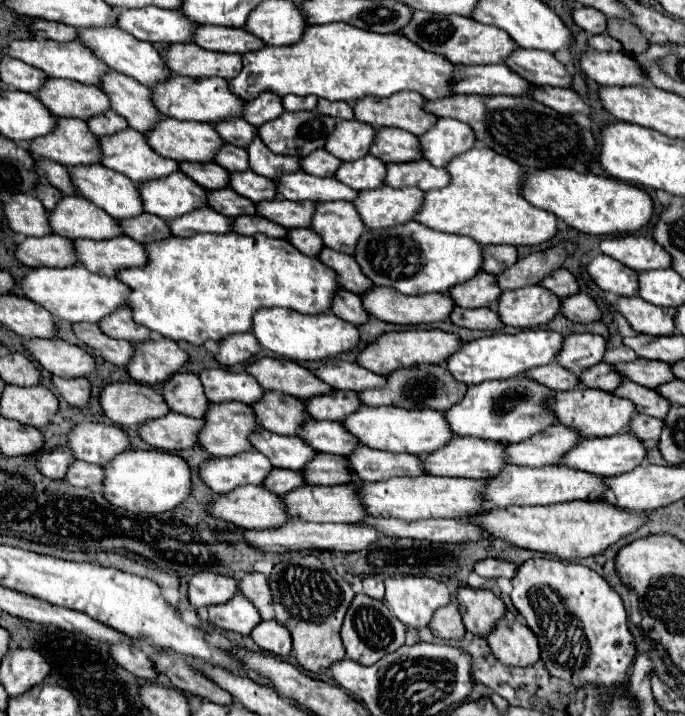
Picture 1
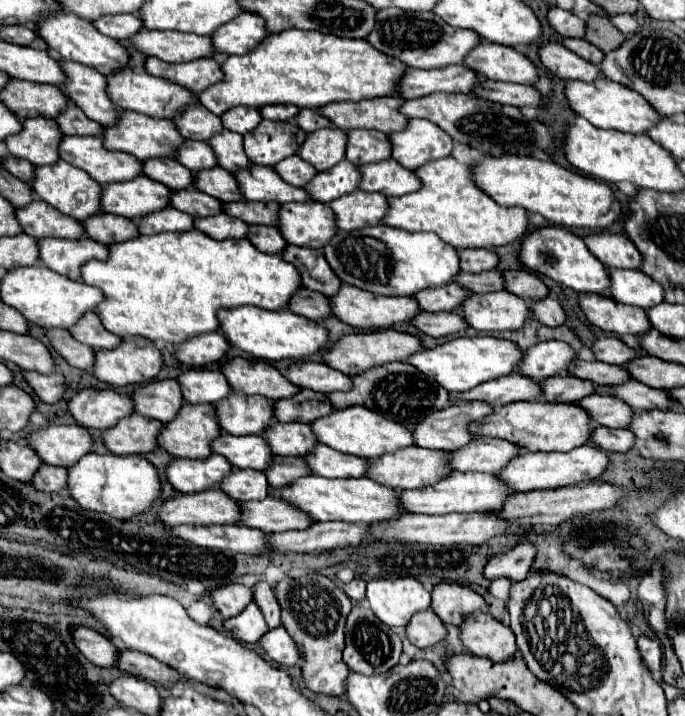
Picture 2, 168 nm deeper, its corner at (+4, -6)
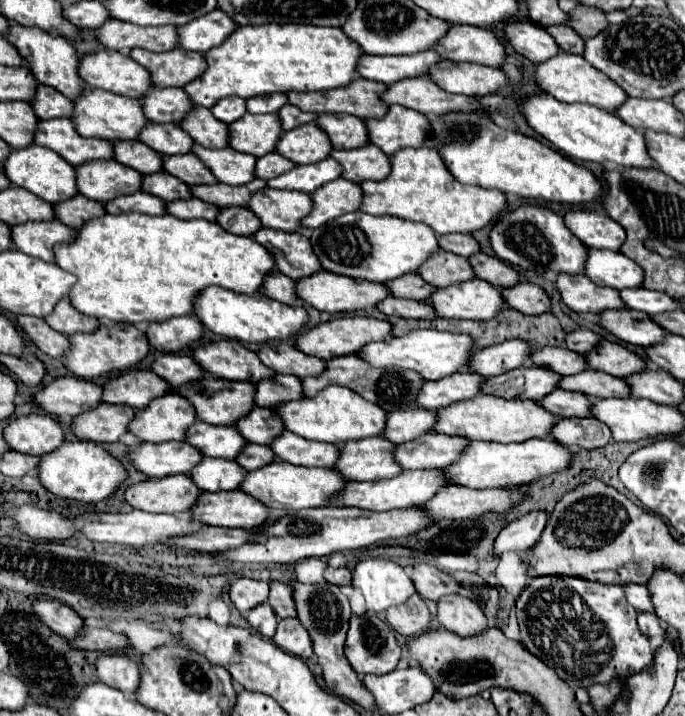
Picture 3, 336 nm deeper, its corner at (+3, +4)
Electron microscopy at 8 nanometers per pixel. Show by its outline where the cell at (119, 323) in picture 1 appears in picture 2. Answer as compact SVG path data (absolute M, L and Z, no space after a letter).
M86 312L76 326L70 328L70 332L74 334L76 340L96 348L96 350L112 350L114 346L122 344L122 338L120 336L114 336L110 332L104 330L102 326L102 320L96 316L96 312Z

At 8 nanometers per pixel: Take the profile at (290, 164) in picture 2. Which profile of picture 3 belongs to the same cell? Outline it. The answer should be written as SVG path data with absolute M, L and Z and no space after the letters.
M271 152L267 156L261 156L257 158L255 162L255 178L261 178L261 180L271 180L275 176L281 176L285 172L289 172L295 164L289 162L287 158L279 156L277 152Z

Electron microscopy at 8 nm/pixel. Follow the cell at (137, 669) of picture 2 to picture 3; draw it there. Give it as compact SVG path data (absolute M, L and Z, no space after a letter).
M85 626L83 632L79 634L79 640L69 640L73 648L79 650L121 650L129 646L129 640L123 634L117 634L109 628L91 628Z

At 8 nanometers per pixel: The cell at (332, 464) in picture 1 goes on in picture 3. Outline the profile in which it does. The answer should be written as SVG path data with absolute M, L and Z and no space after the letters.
M247 444L247 448L243 448L243 454L239 454L235 458L235 462L239 462L245 470L257 470L257 468L273 462L273 452L269 446Z

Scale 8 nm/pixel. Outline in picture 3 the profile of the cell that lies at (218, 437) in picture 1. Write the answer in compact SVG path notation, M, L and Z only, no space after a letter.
M165 394L161 398L151 400L147 408L139 410L127 428L133 436L137 436L143 442L169 442L169 440L183 440L183 434L195 420L197 420L195 410L187 400L183 400L177 394Z

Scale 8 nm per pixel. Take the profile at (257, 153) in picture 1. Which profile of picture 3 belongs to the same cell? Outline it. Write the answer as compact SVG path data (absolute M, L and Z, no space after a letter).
M195 106L195 112L179 124L197 144L205 148L225 148L227 146L227 124L215 120L207 108Z

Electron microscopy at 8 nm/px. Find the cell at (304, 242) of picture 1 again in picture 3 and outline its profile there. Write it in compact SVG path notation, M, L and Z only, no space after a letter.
M221 208L217 214L217 224L239 236L253 236L253 232L261 228L261 222L257 216L251 216L249 208Z

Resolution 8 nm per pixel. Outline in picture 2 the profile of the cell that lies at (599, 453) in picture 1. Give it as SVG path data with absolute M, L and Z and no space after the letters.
M586 444L570 452L526 452L524 456L514 458L510 466L506 466L502 474L498 474L498 478L508 482L508 486L512 486L516 492L532 492L596 480L604 474L606 466L610 466L606 450L598 450L598 446L594 444Z

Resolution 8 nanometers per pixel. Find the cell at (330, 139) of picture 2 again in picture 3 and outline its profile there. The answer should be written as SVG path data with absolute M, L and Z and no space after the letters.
M303 124L283 132L275 152L293 164L313 164L329 156L331 142L327 134L317 128L317 124Z

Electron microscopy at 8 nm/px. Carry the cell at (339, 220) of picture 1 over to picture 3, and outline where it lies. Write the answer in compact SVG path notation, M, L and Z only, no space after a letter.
M263 188L251 196L249 210L259 218L261 226L297 232L301 220L311 212L311 198L303 192Z

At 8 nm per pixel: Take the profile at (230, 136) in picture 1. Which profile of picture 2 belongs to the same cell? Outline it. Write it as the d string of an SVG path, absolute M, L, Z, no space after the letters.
M204 106L186 108L184 114L174 118L174 124L178 126L178 130L182 132L184 138L202 140L202 142L208 142L212 136L216 136L224 130L220 116L210 114L210 110L206 110Z

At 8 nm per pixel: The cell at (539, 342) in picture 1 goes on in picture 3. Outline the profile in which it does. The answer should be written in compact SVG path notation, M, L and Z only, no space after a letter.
M415 330L407 336L387 338L381 342L365 344L359 350L361 360L367 360L373 368L399 368L399 370L415 370L425 380L439 380L453 372L467 368L467 362L473 354L473 340L463 334L439 332L439 330Z

